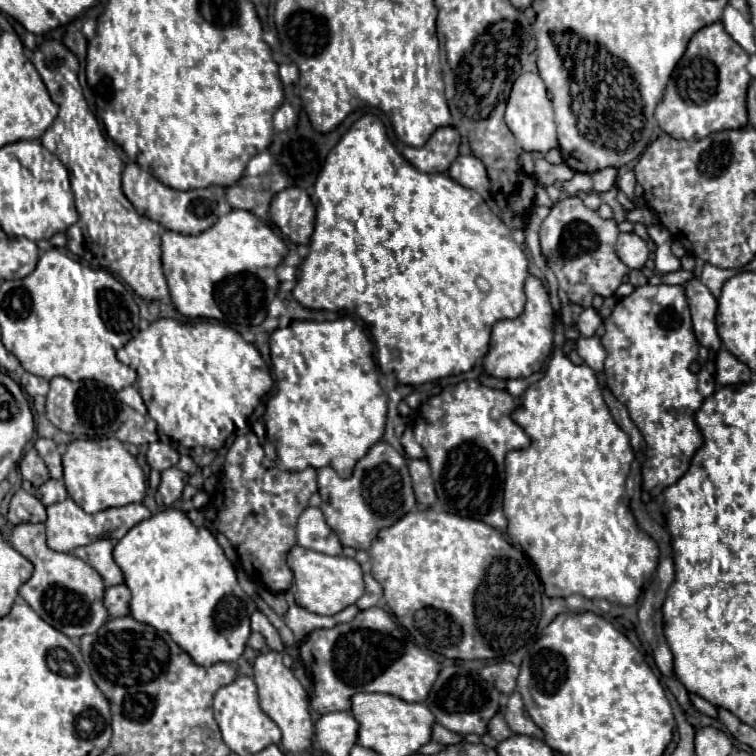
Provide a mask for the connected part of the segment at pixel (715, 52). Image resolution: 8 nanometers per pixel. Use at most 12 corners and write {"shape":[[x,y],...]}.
{"shape":[[701,28],[655,118],[673,138],[747,126],[749,54]]}

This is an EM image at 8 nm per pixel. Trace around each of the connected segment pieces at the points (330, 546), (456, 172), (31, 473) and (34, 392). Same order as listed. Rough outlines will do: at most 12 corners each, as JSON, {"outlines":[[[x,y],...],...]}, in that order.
{"outlines":[[[319,508],[297,520],[297,544],[321,554],[343,546]],[[459,156],[449,176],[465,188],[487,194],[489,178],[475,156]],[[35,448],[19,460],[23,480],[35,488],[49,480],[47,466]],[[25,372],[21,388],[29,396],[45,396],[49,382]]]}

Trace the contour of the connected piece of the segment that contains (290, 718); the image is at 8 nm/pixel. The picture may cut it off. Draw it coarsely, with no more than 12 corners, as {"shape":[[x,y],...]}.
{"shape":[[277,650],[259,652],[253,678],[283,748],[307,752],[309,700]]}

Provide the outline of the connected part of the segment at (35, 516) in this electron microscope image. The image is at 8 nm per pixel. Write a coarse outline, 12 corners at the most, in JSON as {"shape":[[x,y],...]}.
{"shape":[[17,490],[7,520],[45,522],[45,506],[33,494]]}

